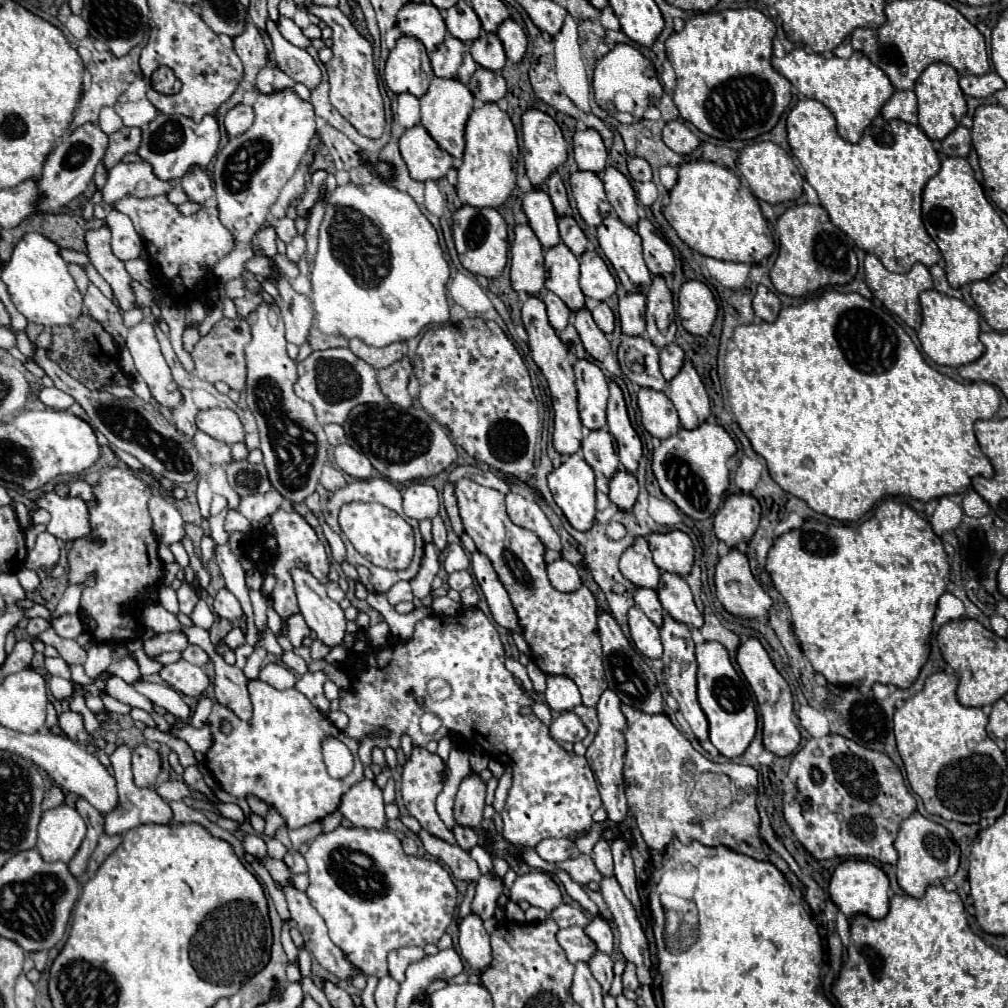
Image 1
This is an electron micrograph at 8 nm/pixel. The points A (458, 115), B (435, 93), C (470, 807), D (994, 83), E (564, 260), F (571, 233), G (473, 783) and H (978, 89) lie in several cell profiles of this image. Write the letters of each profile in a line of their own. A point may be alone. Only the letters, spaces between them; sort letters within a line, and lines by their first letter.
A B
C G
D H
E
F

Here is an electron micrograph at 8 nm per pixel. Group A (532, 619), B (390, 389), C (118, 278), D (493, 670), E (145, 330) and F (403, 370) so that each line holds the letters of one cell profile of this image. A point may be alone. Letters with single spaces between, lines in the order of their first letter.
A
B F
C
D
E

